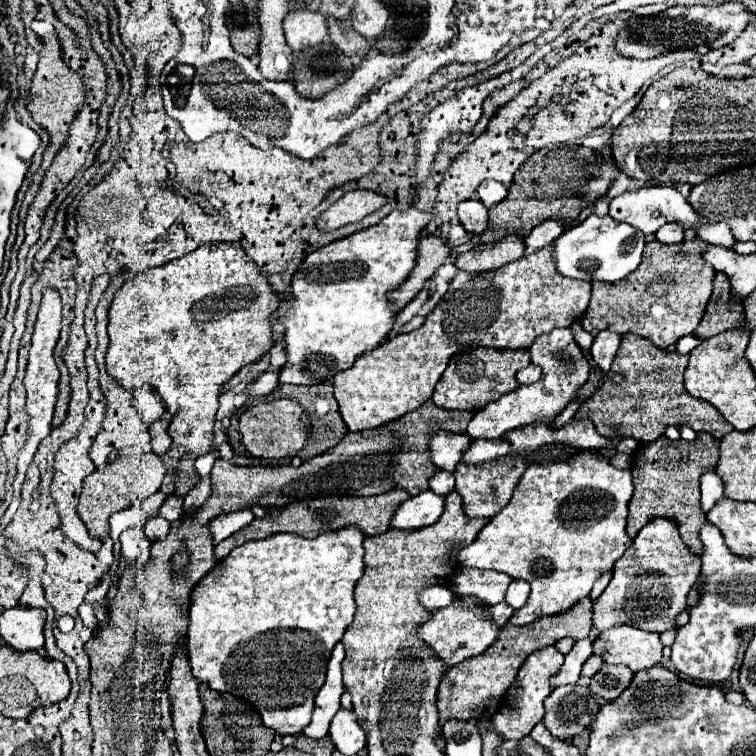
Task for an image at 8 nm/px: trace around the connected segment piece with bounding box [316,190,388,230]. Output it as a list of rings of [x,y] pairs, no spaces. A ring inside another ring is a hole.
[[[350,190],[316,218],[316,228],[336,230],[340,226],[358,222],[368,214],[376,212],[378,208],[382,208],[386,202],[388,202],[386,196],[380,196],[372,190]]]

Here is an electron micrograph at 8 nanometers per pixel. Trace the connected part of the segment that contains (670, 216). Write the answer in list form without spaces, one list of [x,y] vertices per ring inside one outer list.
[[[646,186],[646,188],[638,190],[638,192],[624,192],[622,196],[614,198],[610,202],[610,216],[614,220],[628,222],[628,224],[636,226],[644,234],[654,234],[666,222],[680,222],[680,224],[684,224],[688,228],[696,226],[696,224],[702,224],[702,222],[710,222],[706,218],[700,218],[692,210],[688,200],[678,190],[674,190],[672,186]]]

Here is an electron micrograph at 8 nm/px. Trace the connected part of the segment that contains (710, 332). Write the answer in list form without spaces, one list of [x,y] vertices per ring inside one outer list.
[[[722,272],[716,274],[714,278],[714,292],[710,296],[710,302],[706,306],[704,318],[694,330],[694,336],[700,340],[706,340],[710,336],[716,336],[720,332],[738,328],[744,324],[744,310],[740,302],[732,302],[734,298],[730,296],[730,284],[728,276]]]

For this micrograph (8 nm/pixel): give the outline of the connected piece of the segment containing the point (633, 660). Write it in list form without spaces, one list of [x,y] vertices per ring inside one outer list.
[[[622,624],[602,632],[592,648],[604,662],[626,664],[632,672],[638,672],[660,662],[664,646],[656,632],[642,632]]]

